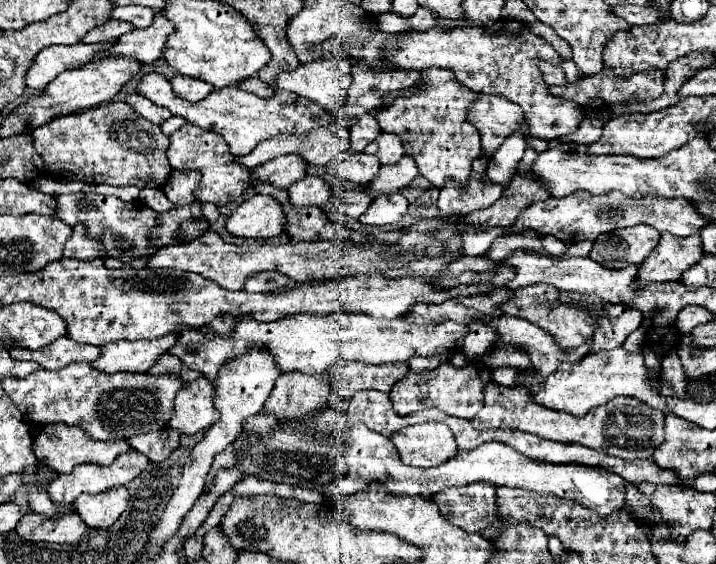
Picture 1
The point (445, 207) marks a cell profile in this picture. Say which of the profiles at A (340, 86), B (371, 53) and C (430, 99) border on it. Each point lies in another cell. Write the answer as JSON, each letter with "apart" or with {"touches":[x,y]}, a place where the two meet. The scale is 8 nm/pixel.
{"A":"apart","B":"apart","C":{"touches":[467,178]}}

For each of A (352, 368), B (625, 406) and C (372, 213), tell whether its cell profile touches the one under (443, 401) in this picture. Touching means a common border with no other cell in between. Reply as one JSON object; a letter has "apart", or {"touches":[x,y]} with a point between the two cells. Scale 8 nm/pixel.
{"A":{"touches":[397,381]},"B":{"touches":[483,401]},"C":"apart"}

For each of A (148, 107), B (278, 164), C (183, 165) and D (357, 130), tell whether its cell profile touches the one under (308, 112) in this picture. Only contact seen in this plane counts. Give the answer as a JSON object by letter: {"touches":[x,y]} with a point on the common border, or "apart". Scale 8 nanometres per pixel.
{"A":{"touches":[155,103]},"B":"apart","C":{"touches":[215,133]},"D":"apart"}

